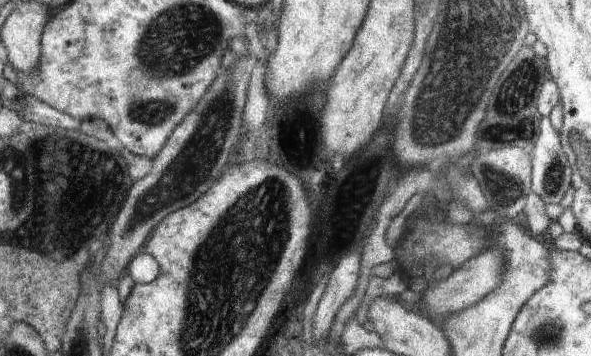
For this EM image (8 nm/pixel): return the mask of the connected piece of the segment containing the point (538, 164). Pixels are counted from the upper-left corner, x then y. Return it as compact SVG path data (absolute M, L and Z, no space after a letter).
M541 116L540 133L536 136L531 156L531 189L545 204L559 204L564 192L571 186L571 173L568 152L561 146L558 133L550 124L548 116Z

